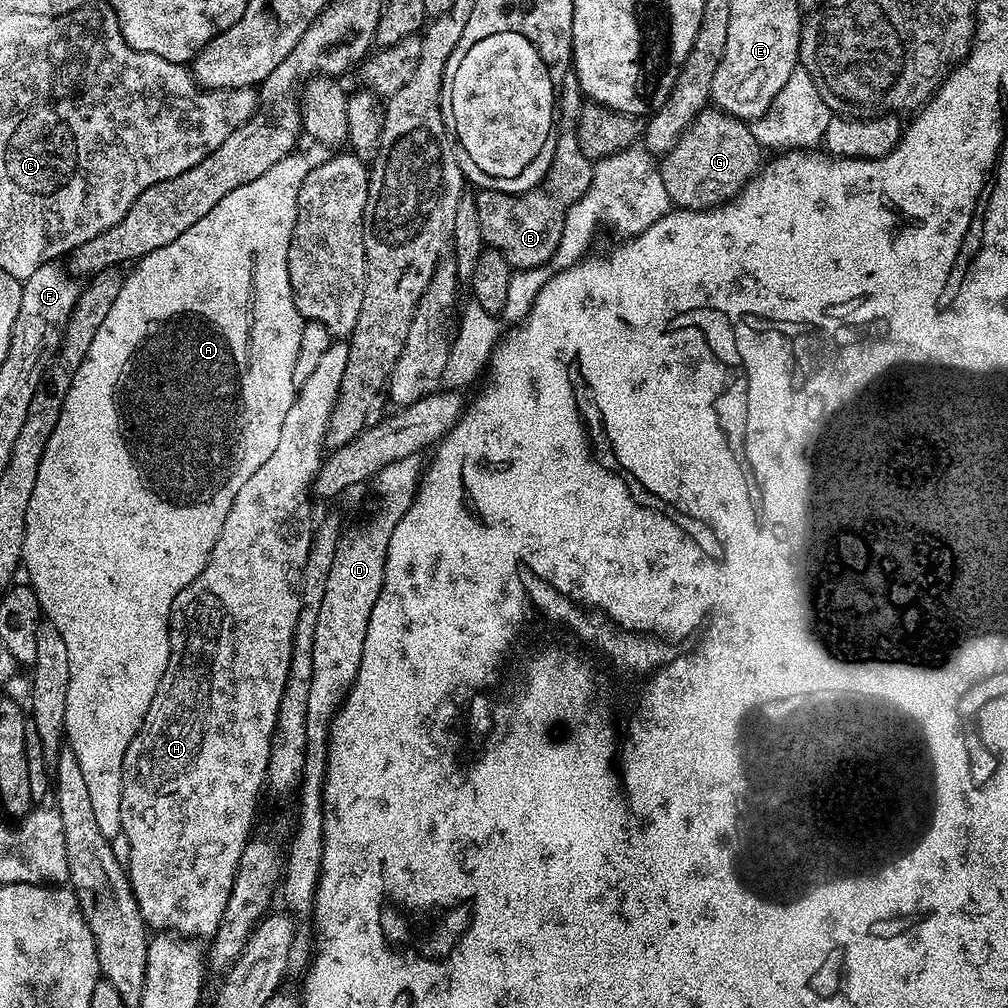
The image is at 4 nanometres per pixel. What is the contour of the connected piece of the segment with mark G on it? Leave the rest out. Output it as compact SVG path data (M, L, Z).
M709 106L699 112L690 127L680 135L678 142L659 161L658 167L671 203L677 209L689 208L700 212L704 208L718 208L728 200L733 200L760 171L762 167L760 155L762 155L760 143L754 138L751 127L745 121L736 120L719 108Z

